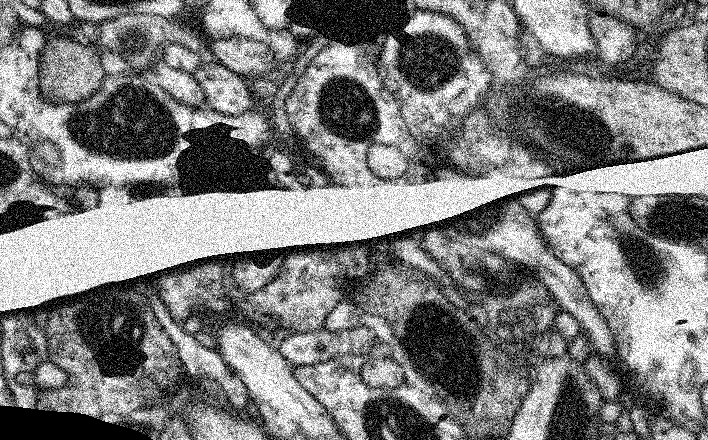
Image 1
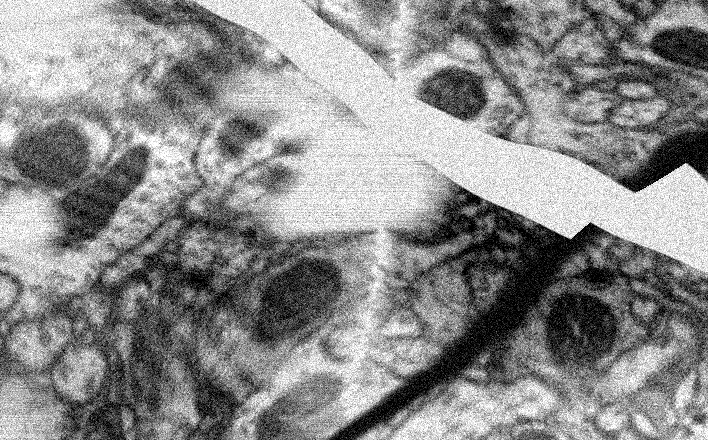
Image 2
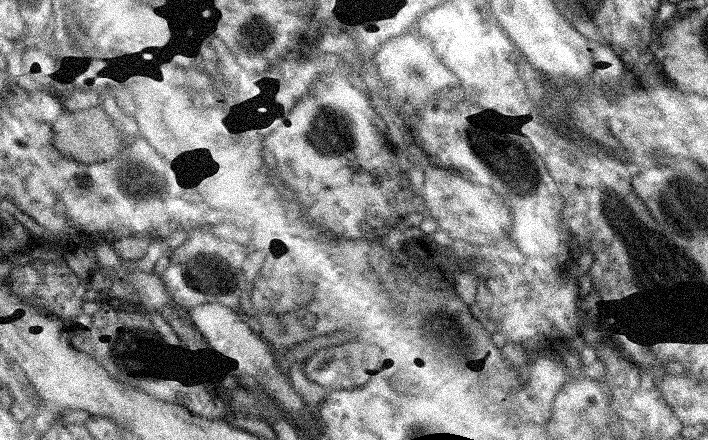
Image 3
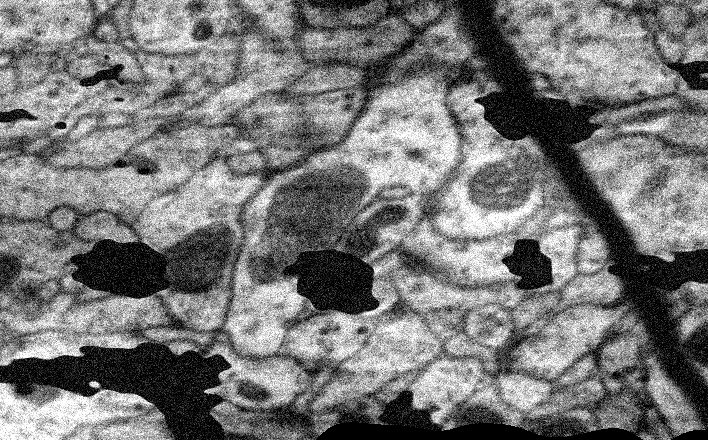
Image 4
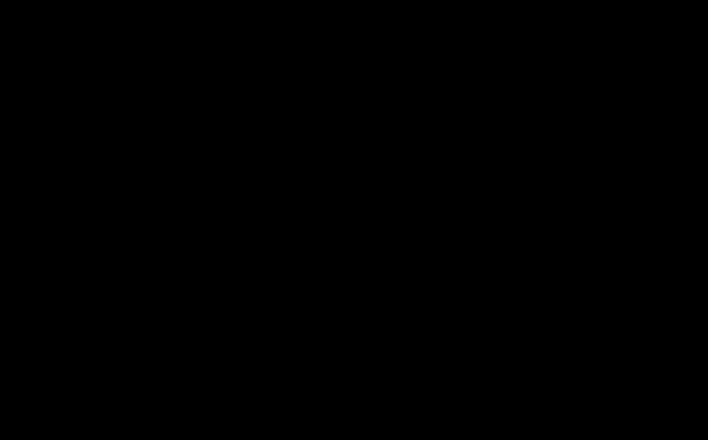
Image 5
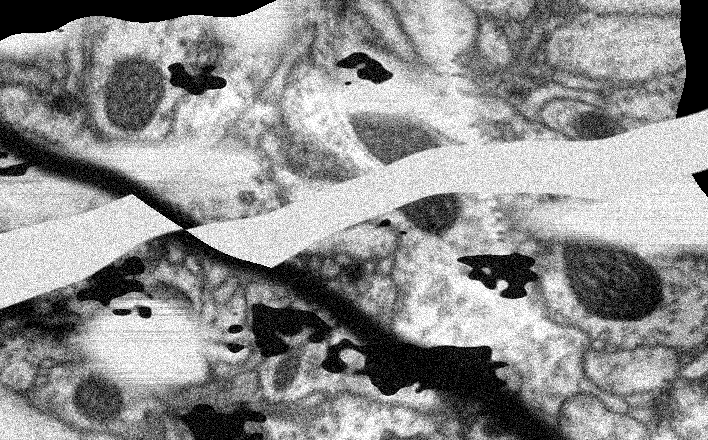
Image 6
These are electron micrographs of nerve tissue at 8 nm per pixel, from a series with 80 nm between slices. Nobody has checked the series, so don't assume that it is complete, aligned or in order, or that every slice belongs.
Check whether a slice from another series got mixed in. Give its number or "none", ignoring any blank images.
4

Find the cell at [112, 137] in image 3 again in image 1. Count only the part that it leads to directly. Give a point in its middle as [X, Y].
[67, 70]

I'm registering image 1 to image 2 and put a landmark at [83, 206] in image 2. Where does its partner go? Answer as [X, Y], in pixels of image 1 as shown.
[647, 256]

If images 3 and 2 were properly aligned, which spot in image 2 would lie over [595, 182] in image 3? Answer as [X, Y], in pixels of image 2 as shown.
[151, 146]

